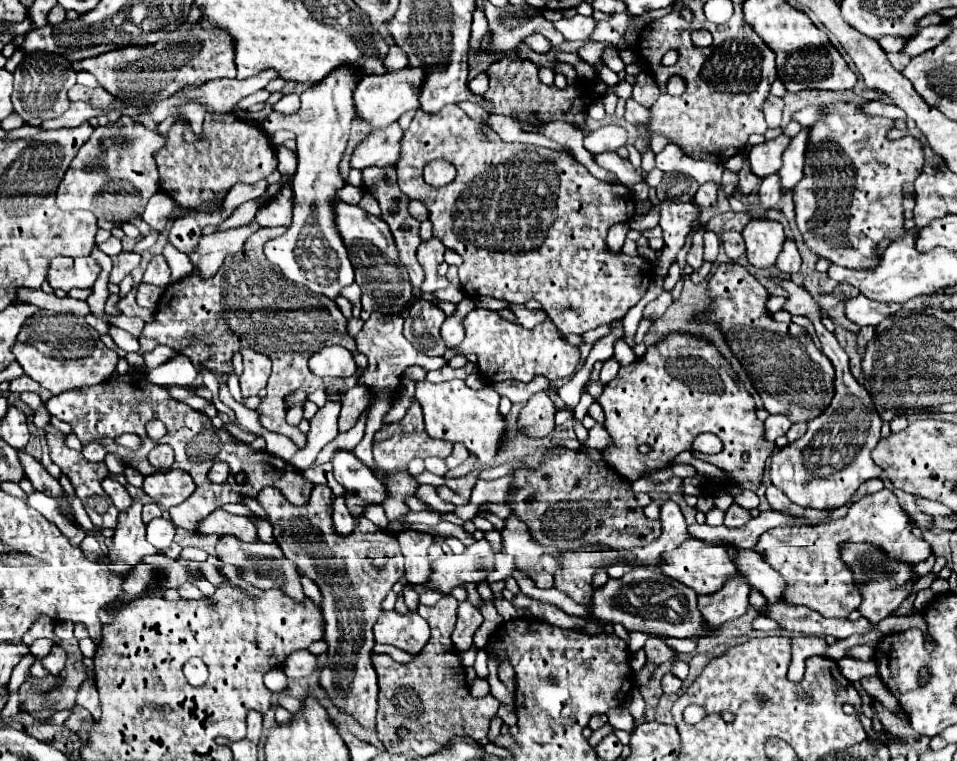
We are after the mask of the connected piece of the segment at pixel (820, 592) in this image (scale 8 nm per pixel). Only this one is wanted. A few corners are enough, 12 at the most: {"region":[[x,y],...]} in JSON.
{"region":[[893,491],[843,519],[781,525],[757,545],[785,577],[787,603],[849,617],[861,605],[841,545],[885,547],[917,565],[915,537]]}

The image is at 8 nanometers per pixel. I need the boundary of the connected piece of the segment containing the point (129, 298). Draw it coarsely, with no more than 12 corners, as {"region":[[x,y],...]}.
{"region":[[133,287],[117,303],[119,313],[129,317],[153,319],[151,309],[143,309],[135,303]]}

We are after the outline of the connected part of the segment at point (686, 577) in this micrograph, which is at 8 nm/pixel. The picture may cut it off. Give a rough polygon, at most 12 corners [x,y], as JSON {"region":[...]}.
{"region":[[691,537],[661,571],[699,595],[733,575],[727,549]]}

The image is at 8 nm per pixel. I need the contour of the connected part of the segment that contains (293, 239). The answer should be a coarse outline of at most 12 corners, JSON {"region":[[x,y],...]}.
{"region":[[357,71],[301,95],[293,221],[265,257],[337,299],[353,265],[333,205],[355,119]]}

